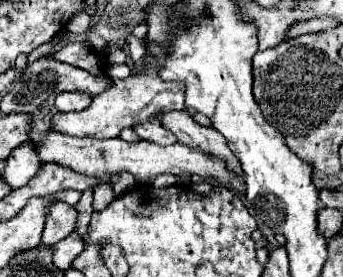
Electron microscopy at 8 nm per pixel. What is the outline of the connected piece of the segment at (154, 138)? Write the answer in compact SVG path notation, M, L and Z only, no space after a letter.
M149 120L149 122L145 122L145 124L135 126L135 132L137 132L143 140L147 140L147 142L157 142L159 146L167 146L167 144L177 142L175 134L169 134L169 130L165 130L165 128L161 126L161 122L157 122L157 120Z

